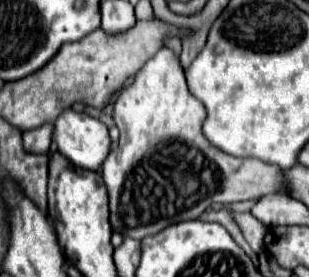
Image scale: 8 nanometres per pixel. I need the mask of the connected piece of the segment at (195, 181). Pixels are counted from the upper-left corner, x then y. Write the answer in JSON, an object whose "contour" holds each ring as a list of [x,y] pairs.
{"contour":[[[169,47],[159,49],[141,67],[141,71],[135,75],[135,81],[129,87],[121,89],[115,101],[113,119],[121,131],[119,149],[115,159],[107,159],[103,163],[101,173],[109,191],[111,229],[121,233],[123,237],[141,239],[145,235],[155,235],[173,223],[197,219],[213,203],[229,205],[235,201],[261,199],[263,195],[271,193],[285,193],[285,179],[279,167],[265,165],[257,159],[243,159],[221,153],[205,139],[205,135],[201,133],[205,107],[189,93],[179,57]]]}

